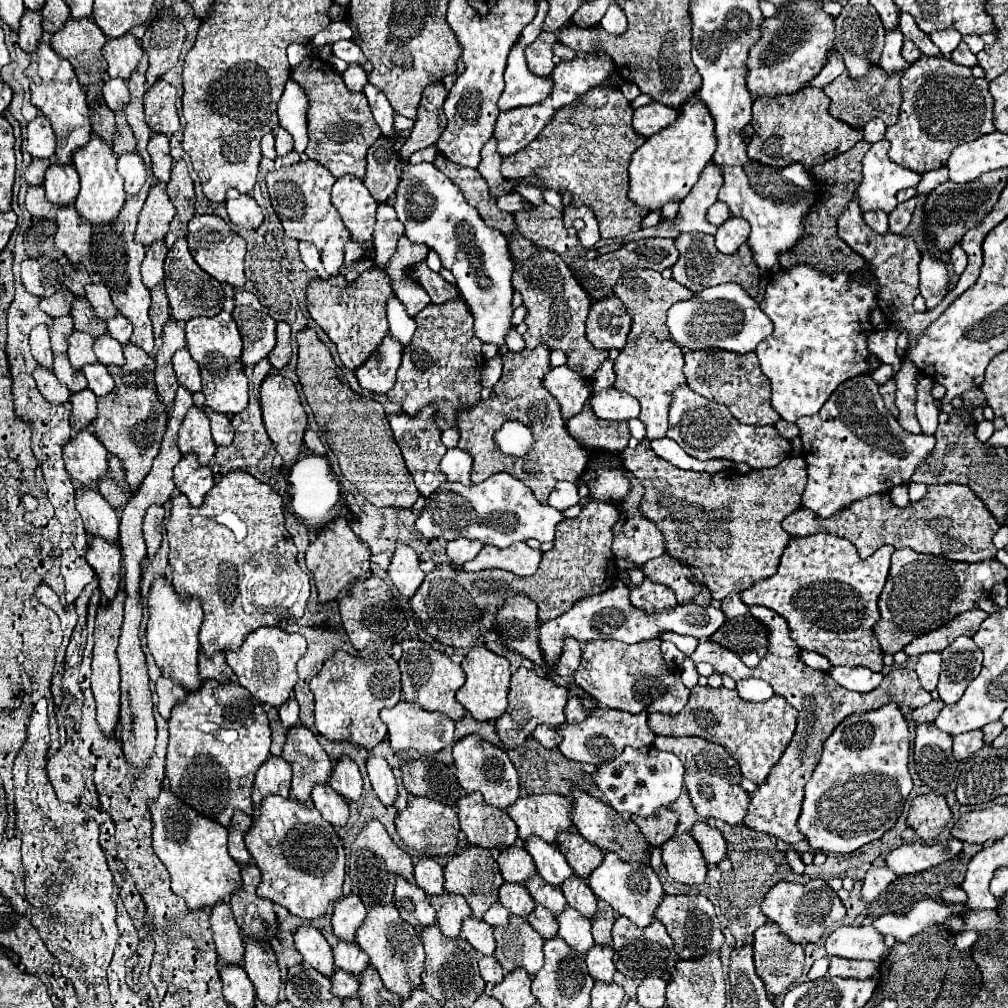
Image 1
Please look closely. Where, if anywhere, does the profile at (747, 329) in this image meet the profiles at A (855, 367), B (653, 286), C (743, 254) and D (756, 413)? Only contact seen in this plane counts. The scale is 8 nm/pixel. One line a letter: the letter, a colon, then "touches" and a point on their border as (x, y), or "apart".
A: touches (770, 321)
B: touches (666, 312)
C: touches (731, 282)
D: touches (719, 349)

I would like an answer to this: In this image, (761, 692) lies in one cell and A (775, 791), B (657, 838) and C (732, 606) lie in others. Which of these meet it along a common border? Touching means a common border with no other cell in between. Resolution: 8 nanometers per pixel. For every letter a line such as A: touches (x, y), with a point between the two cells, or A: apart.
A: touches (760, 679)
B: apart
C: apart

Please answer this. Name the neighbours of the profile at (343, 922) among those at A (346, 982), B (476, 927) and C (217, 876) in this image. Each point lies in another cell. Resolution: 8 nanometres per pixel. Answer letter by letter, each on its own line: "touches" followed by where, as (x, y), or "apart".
A: apart
B: apart
C: apart

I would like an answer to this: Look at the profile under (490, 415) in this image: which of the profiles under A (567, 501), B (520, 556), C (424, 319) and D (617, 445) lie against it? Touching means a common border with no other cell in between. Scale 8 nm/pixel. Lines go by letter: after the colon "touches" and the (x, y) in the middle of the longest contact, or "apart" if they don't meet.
A: touches (555, 485)
B: apart
C: touches (466, 408)
D: touches (573, 437)

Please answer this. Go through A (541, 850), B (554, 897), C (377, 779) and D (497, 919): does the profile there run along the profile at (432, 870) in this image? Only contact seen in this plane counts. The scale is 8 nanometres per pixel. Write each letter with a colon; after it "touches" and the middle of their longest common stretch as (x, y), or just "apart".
A: apart
B: apart
C: apart
D: apart

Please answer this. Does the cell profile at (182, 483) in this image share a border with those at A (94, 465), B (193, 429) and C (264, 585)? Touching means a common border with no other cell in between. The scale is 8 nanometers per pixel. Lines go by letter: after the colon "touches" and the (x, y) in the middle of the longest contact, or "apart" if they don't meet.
A: apart
B: touches (196, 457)
C: touches (202, 500)

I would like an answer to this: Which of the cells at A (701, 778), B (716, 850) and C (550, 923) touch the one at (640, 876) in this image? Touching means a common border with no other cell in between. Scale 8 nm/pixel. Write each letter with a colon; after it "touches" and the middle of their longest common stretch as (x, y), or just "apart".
A: apart
B: apart
C: apart

